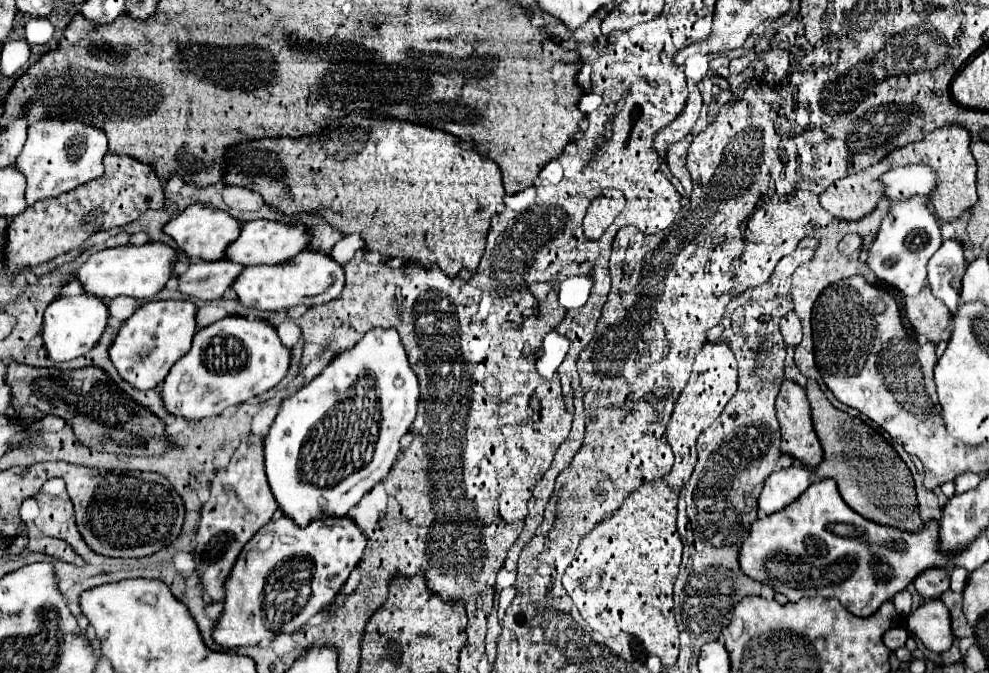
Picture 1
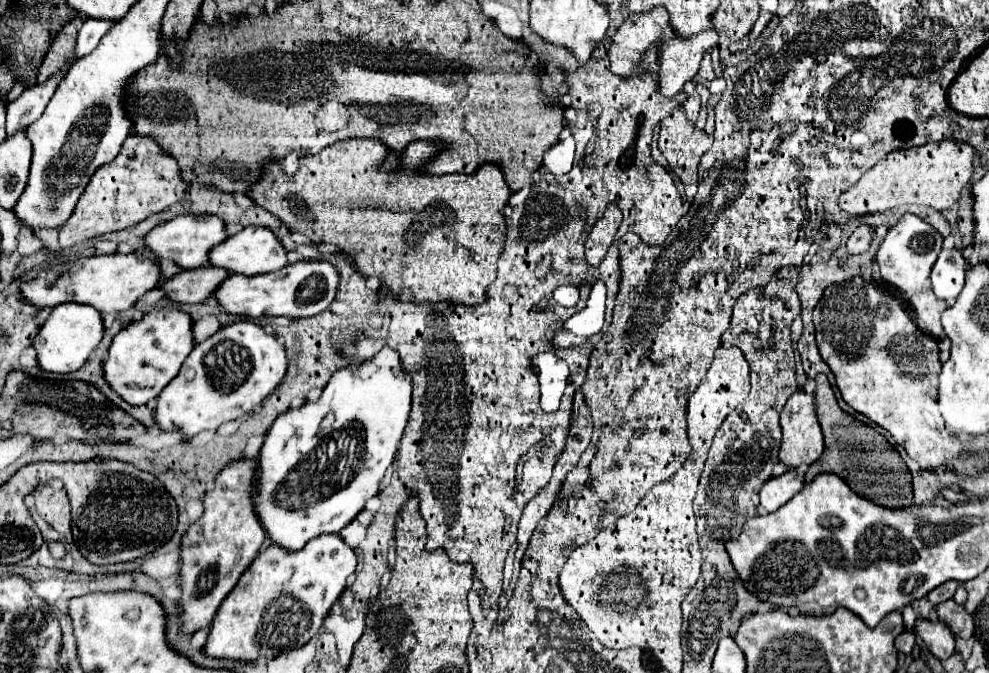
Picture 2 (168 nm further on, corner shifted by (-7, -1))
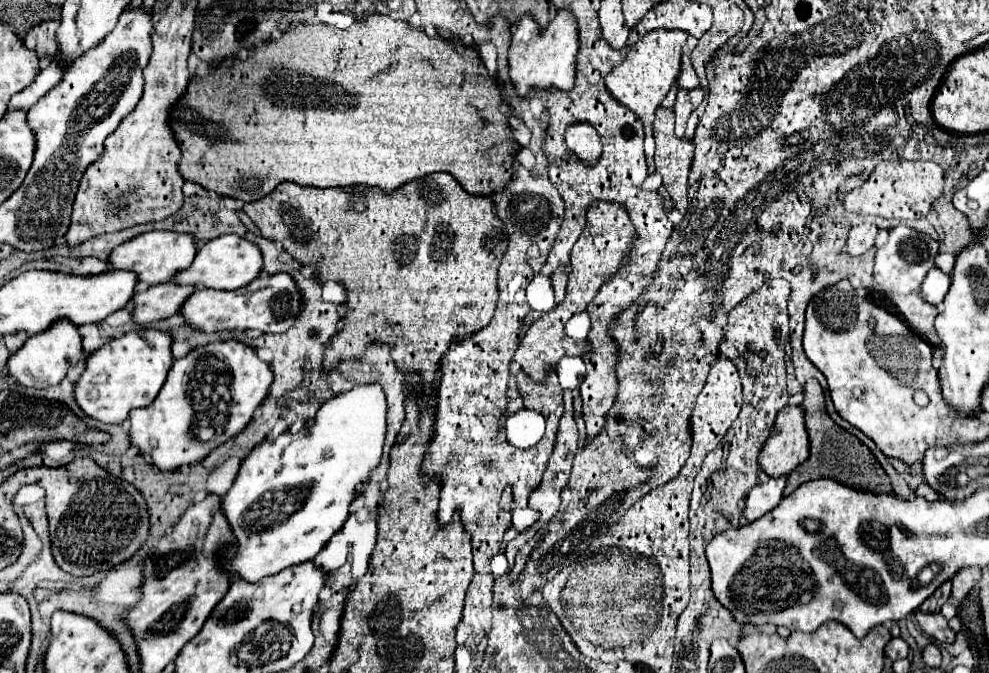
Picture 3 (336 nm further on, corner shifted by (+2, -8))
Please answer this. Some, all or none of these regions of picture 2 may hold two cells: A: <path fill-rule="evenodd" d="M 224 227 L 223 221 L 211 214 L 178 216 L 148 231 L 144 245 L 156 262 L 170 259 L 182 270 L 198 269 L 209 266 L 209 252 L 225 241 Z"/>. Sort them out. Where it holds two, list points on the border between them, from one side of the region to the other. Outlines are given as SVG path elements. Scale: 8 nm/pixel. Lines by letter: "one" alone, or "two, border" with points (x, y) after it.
A: one

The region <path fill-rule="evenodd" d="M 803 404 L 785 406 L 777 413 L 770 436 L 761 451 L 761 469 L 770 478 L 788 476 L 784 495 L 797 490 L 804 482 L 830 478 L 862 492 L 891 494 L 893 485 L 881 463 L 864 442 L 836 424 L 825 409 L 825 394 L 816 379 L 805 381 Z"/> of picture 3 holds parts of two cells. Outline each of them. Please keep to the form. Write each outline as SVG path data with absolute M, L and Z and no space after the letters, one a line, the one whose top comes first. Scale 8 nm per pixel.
M809 379L805 381L803 388L804 400L800 406L804 408L805 426L810 440L810 455L809 459L789 474L784 495L792 494L804 482L820 478L830 478L862 492L892 495L891 492L894 490L891 479L871 450L859 438L836 424L827 414L825 394L820 383L816 379Z
M785 406L777 413L770 436L761 451L761 469L770 478L792 474L810 455L804 408Z

